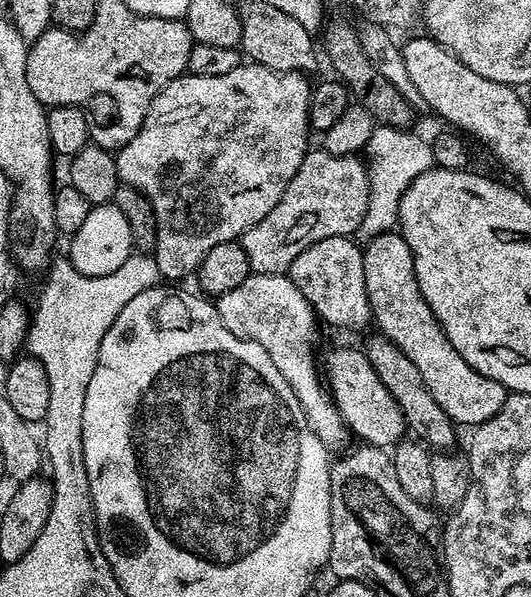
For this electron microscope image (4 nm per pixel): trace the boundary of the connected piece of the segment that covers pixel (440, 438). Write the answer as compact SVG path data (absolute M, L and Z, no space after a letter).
M375 333L364 344L364 350L368 361L372 365L372 369L376 369L376 377L380 377L384 381L384 387L392 393L396 405L400 405L402 416L406 418L407 428L411 432L415 431L413 434L419 440L429 444L431 448L453 448L455 446L453 443L456 424L453 419L450 419L448 413L434 400L428 385L424 383L424 377L420 377L420 369L416 369L416 365L412 365L412 361L408 361L408 357L404 357L402 350L381 333Z

